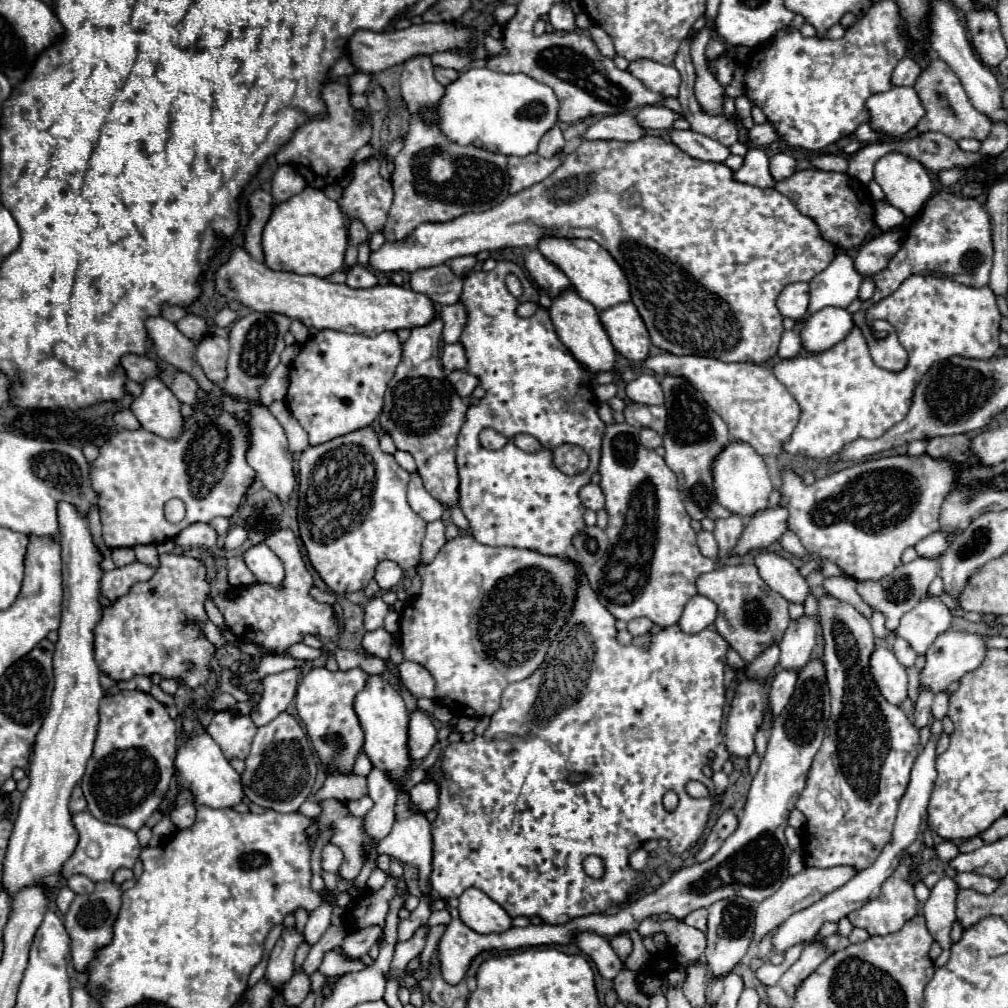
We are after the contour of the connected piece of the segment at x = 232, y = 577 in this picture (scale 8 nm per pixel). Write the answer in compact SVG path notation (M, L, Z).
M228 558L228 582L234 588L238 588L238 586L254 584L256 578L254 578L254 574L250 574L250 570L246 568L242 558Z

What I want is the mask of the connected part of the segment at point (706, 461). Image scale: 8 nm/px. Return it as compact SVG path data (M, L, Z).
M664 376L660 386L664 390L666 410L668 414L672 414L668 416L668 426L664 432L664 450L666 450L664 462L678 476L686 512L690 514L692 520L698 522L702 518L710 518L710 520L728 518L730 512L718 504L712 484L712 462L730 442L728 426L714 410L706 406L702 394L696 392L686 380L676 376Z

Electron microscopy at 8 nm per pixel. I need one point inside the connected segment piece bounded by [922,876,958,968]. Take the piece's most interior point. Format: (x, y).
(939, 909)

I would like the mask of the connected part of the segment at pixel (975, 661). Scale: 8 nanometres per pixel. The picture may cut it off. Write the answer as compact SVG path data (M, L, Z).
M954 632L942 634L936 638L936 642L926 652L926 666L920 672L920 688L930 688L934 692L944 690L950 682L960 680L964 674L976 670L984 656L986 656L986 636L984 634L970 634L970 632Z

